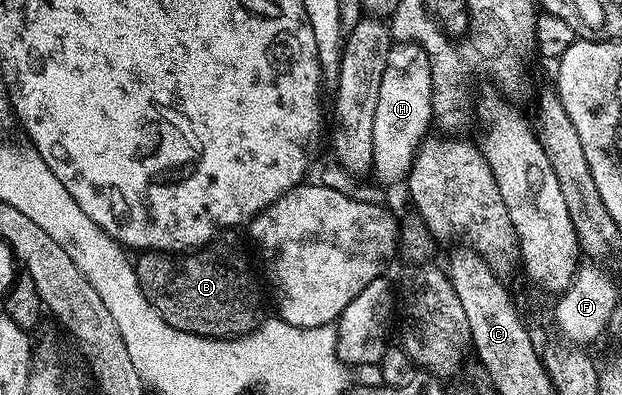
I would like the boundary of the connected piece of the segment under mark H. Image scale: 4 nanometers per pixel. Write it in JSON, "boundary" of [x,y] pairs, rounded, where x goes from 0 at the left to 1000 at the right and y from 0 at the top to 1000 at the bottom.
{"boundary":[[[633,106],[622,134],[622,175],[609,215],[609,266],[603,273],[598,441],[619,463],[653,451],[664,423],[670,375],[691,339],[696,299],[696,218],[690,147],[672,109]]]}

